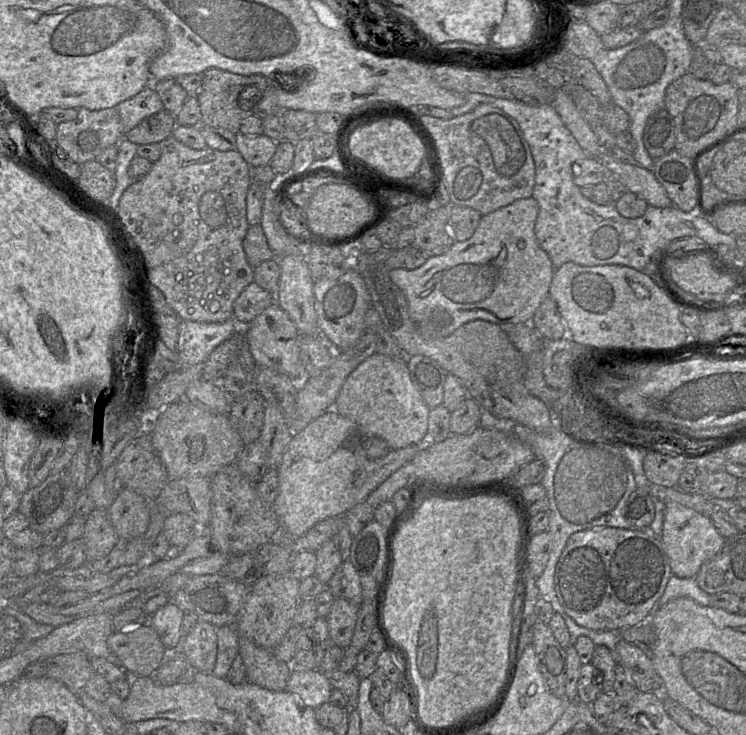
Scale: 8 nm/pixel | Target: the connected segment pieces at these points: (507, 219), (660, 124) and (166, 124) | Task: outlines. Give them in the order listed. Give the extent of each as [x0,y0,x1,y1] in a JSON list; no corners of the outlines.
[[389,197,554,337],[643,109,675,160],[125,111,177,145]]

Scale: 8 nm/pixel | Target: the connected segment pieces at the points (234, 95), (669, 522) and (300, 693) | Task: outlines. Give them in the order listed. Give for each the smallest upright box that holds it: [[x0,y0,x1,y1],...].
[[197,68,263,133],[661,502,725,578],[286,669,332,709]]

